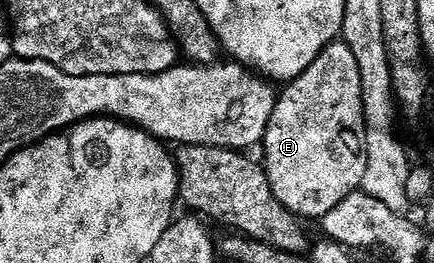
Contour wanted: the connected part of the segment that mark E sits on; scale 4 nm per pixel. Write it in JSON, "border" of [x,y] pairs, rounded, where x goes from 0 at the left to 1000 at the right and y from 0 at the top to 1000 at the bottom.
{"border":[[[776,152],[657,342],[604,544],[604,627],[631,745],[661,798],[700,837],[740,837],[836,700],[846,593],[834,274],[816,198]]]}

